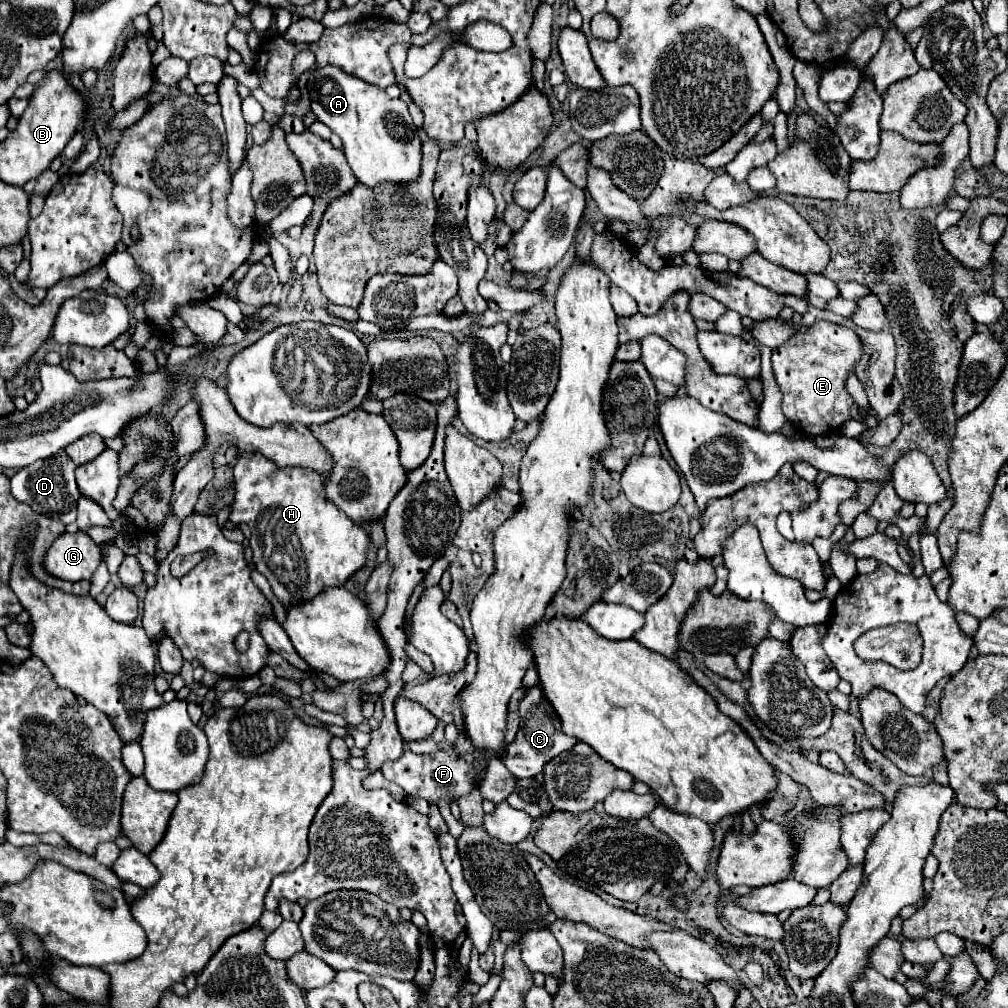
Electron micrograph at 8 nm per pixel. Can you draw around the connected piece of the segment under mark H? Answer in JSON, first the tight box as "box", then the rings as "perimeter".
{"box":[229,453,369,603],"perimeter":[[[243,453],[233,467],[235,479],[235,503],[229,521],[247,523],[251,529],[249,547],[253,551],[255,569],[267,577],[275,597],[289,603],[301,603],[317,595],[323,587],[341,587],[349,575],[365,565],[365,551],[369,547],[369,535],[363,527],[357,527],[335,503],[325,499],[325,483],[319,473],[301,467],[277,467],[263,455]]]}

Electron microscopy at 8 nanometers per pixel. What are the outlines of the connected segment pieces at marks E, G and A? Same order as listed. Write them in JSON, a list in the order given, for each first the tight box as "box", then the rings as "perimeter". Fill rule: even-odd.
[{"box":[773,323,861,437],"perimeter":[[[815,323],[813,327],[801,327],[793,339],[773,351],[773,375],[783,393],[783,415],[801,433],[817,437],[839,429],[849,419],[851,397],[845,391],[845,377],[853,373],[857,359],[861,357],[861,341],[857,335],[835,323]]]},{"box":[45,533,101,581],"perimeter":[[[63,533],[53,541],[45,555],[45,567],[51,575],[67,581],[91,579],[101,563],[101,547],[87,533]]]},{"box":[307,67,421,189],"perimeter":[[[321,67],[311,71],[307,89],[311,95],[311,111],[343,141],[343,153],[355,177],[373,189],[381,183],[393,183],[405,189],[421,175],[421,139],[415,123],[401,99],[391,99],[385,91],[369,85],[353,75],[345,75],[337,67]]]}]

